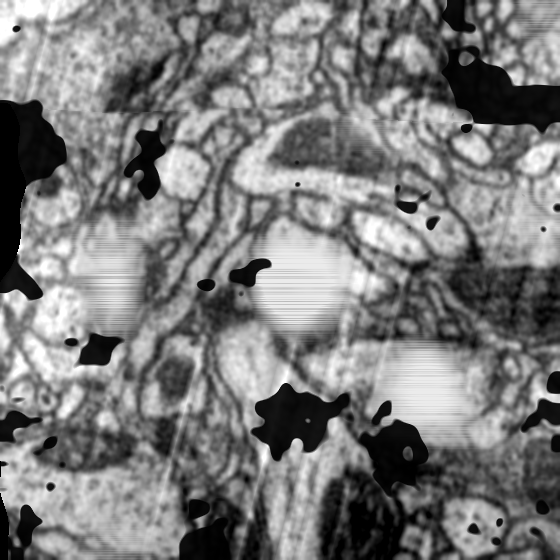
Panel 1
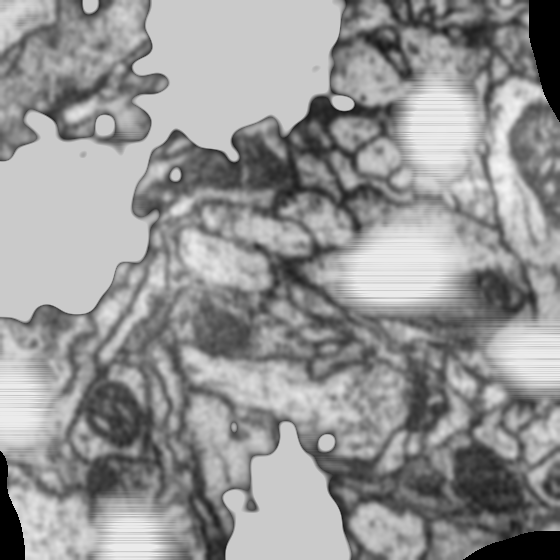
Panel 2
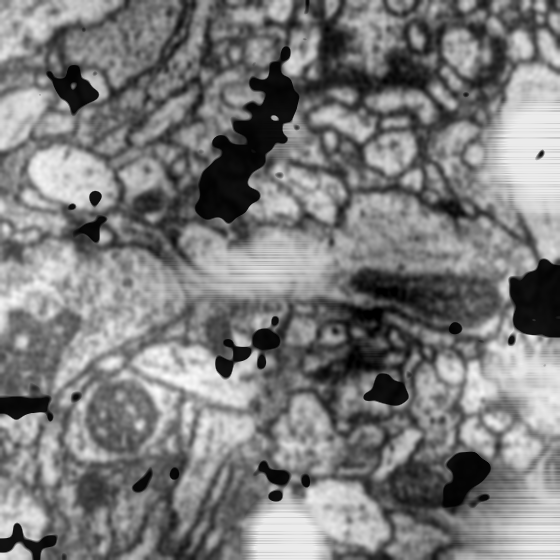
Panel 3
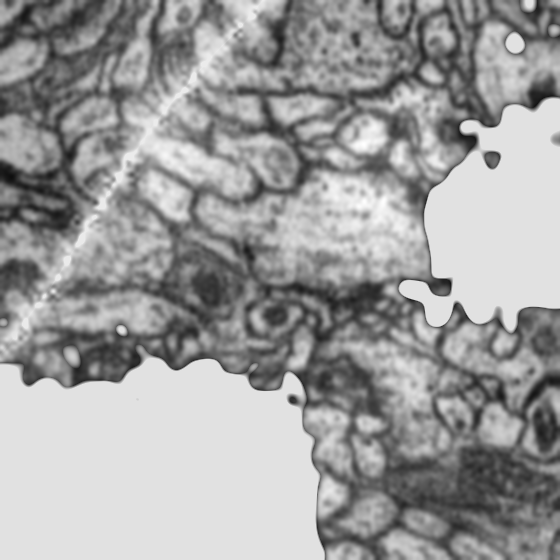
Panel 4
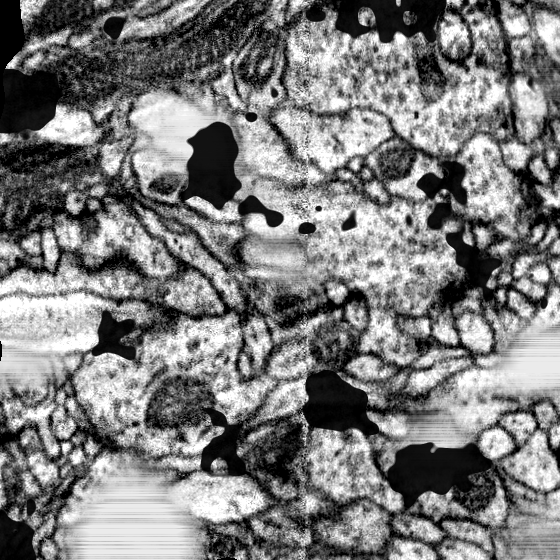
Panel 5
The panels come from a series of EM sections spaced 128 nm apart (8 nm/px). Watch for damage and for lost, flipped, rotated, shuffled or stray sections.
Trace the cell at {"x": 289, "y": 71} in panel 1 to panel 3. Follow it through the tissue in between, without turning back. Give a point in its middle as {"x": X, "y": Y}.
{"x": 258, "y": 52}

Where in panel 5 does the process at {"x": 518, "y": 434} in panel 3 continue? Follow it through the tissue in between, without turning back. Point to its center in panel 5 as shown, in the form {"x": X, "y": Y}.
{"x": 535, "y": 465}

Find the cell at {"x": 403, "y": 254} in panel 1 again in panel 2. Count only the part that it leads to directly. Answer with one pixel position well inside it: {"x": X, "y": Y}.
{"x": 288, "y": 240}

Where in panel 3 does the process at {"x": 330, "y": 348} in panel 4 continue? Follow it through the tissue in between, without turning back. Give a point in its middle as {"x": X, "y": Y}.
{"x": 433, "y": 410}

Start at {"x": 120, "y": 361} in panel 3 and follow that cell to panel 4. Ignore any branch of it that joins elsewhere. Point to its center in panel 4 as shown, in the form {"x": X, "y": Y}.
{"x": 42, "y": 339}

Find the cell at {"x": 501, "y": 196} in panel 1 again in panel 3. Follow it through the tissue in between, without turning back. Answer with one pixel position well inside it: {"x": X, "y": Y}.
{"x": 458, "y": 273}

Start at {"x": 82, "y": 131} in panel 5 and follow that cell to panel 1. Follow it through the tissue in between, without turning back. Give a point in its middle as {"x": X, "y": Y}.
{"x": 182, "y": 172}

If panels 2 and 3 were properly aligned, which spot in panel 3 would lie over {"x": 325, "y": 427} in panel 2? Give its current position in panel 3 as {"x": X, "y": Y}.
{"x": 318, "y": 412}

